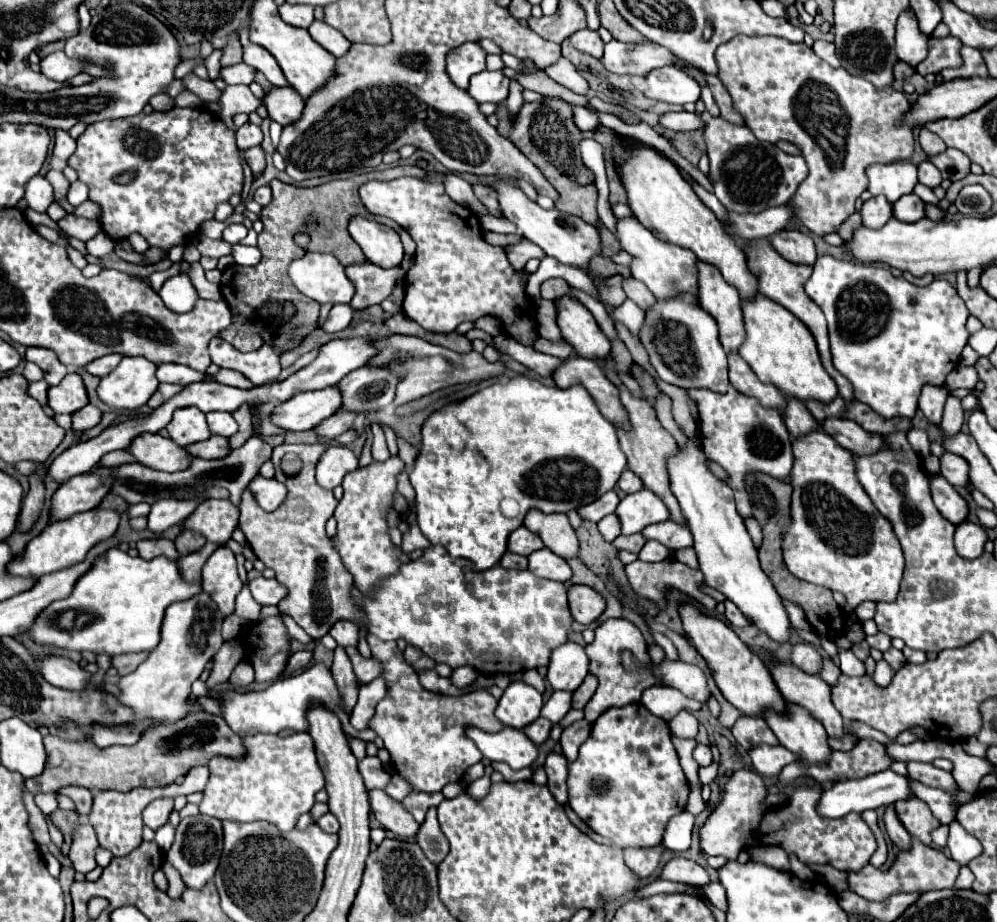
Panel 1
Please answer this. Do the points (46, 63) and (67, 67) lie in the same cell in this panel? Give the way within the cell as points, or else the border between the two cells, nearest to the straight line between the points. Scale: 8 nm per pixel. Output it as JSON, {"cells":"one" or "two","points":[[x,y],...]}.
{"cells":"one","points":[[56,63]]}

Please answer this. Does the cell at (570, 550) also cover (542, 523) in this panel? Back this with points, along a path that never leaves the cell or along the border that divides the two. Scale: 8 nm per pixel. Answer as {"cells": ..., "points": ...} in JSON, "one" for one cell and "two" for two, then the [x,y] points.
{"cells":"one","points":[[554,536]]}

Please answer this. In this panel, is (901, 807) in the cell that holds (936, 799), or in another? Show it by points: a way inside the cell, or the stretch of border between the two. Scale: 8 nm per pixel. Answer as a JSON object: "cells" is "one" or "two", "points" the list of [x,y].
{"cells":"two","points":[[913,795],[928,804],[932,814],[940,820],[941,825]]}

